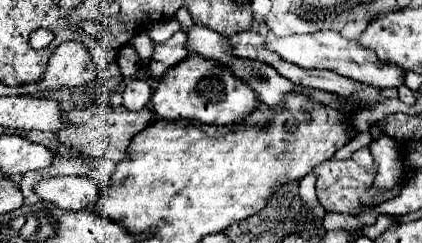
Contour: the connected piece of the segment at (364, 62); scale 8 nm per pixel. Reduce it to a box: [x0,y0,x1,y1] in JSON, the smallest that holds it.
[268,31,404,89]

